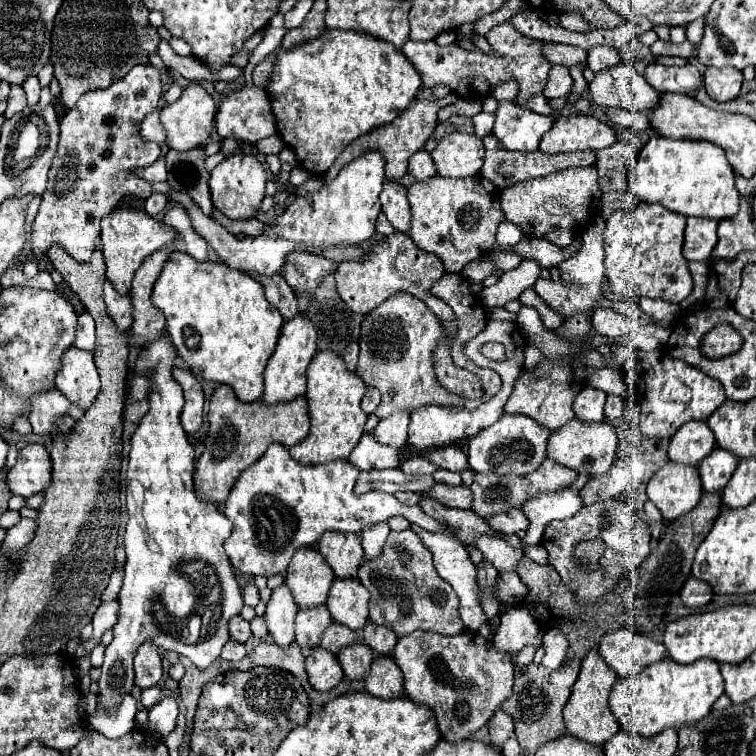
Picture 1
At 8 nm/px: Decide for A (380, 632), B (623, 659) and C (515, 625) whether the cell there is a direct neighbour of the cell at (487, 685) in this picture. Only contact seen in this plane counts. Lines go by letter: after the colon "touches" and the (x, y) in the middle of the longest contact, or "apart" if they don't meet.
A: touches (394, 646)
B: apart
C: touches (503, 650)

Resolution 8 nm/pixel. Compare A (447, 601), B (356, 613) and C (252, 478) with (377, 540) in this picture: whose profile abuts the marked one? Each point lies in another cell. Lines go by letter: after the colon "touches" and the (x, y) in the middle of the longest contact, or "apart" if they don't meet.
A: touches (382, 548)
B: apart
C: touches (371, 524)

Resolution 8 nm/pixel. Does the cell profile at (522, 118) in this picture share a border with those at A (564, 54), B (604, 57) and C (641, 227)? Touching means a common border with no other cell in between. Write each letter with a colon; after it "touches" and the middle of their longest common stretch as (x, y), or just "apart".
A: apart
B: apart
C: apart

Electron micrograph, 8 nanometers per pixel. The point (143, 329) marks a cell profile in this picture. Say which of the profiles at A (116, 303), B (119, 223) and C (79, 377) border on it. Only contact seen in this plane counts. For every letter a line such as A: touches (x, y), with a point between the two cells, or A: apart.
A: touches (132, 309)
B: touches (140, 265)
C: apart

